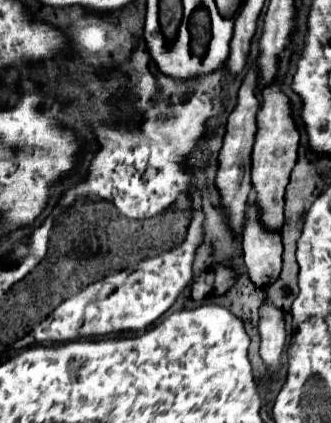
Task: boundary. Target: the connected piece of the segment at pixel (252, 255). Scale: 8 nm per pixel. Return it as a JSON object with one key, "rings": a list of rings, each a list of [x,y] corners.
{"rings":[[[254,206],[248,208],[246,232],[242,236],[248,276],[258,290],[266,290],[280,276],[282,240],[280,236],[266,236],[266,232],[258,228],[258,212],[254,212]]]}

